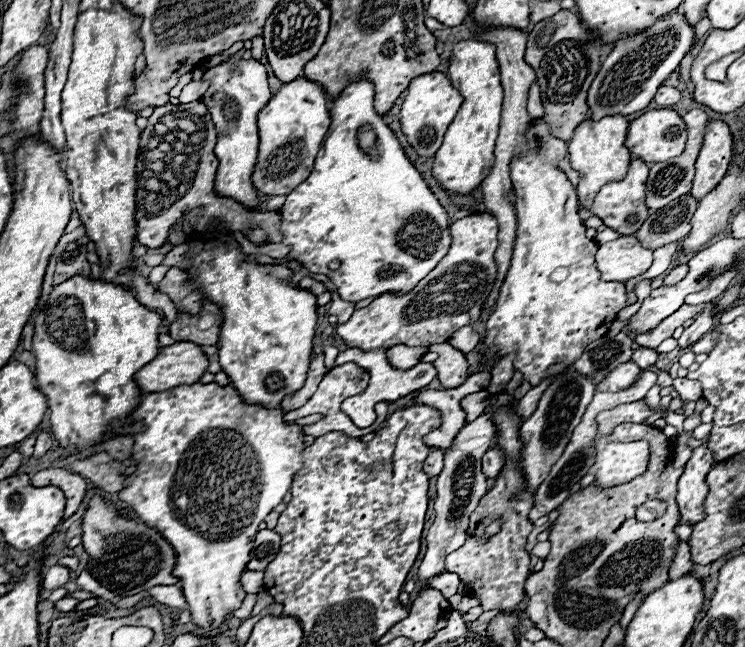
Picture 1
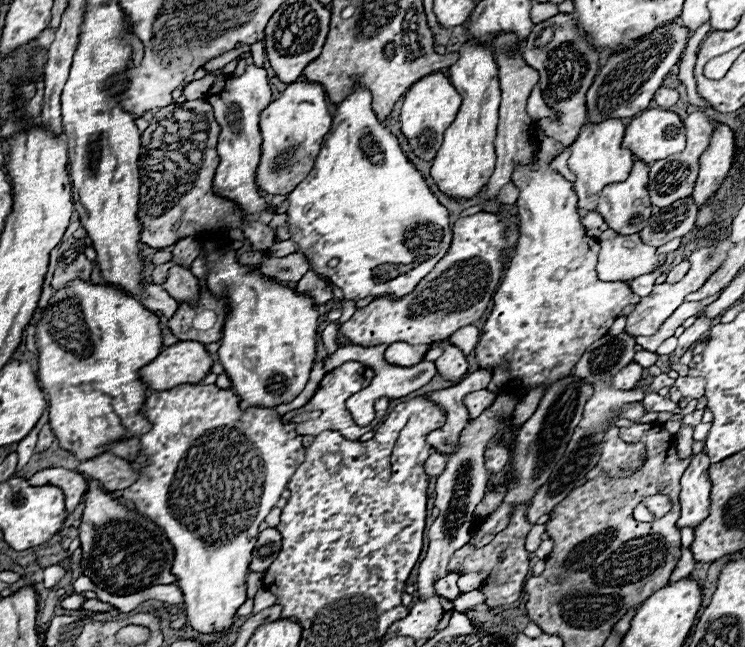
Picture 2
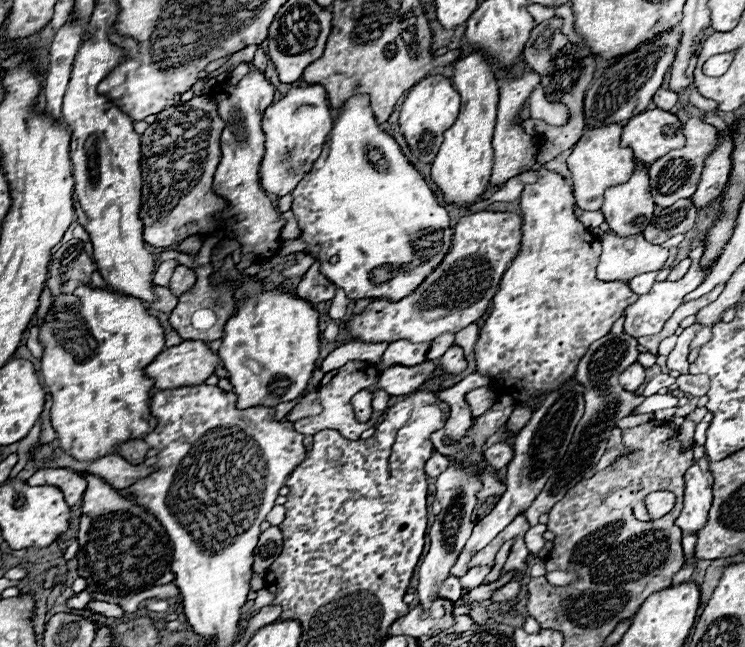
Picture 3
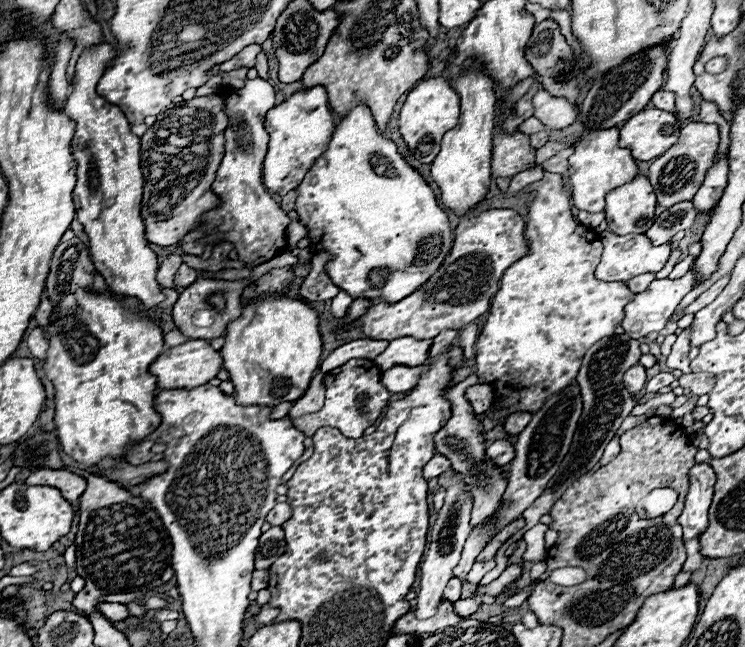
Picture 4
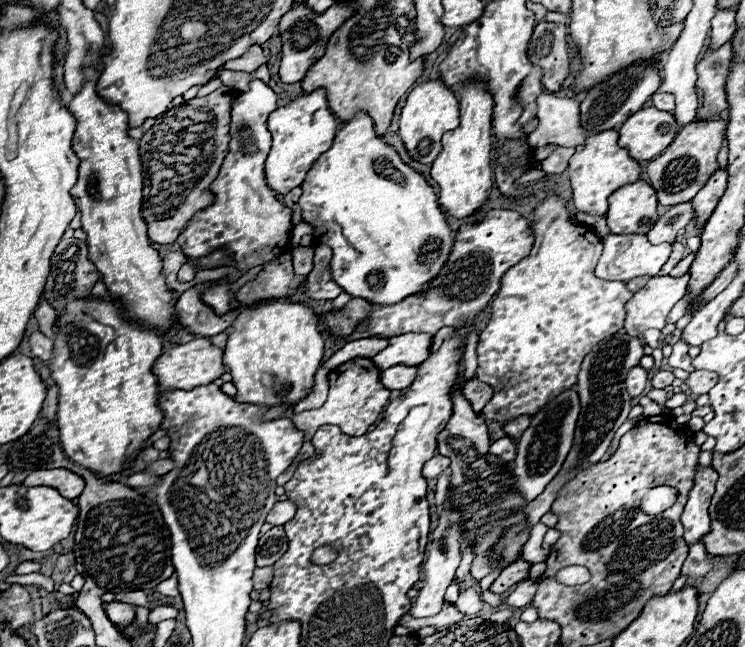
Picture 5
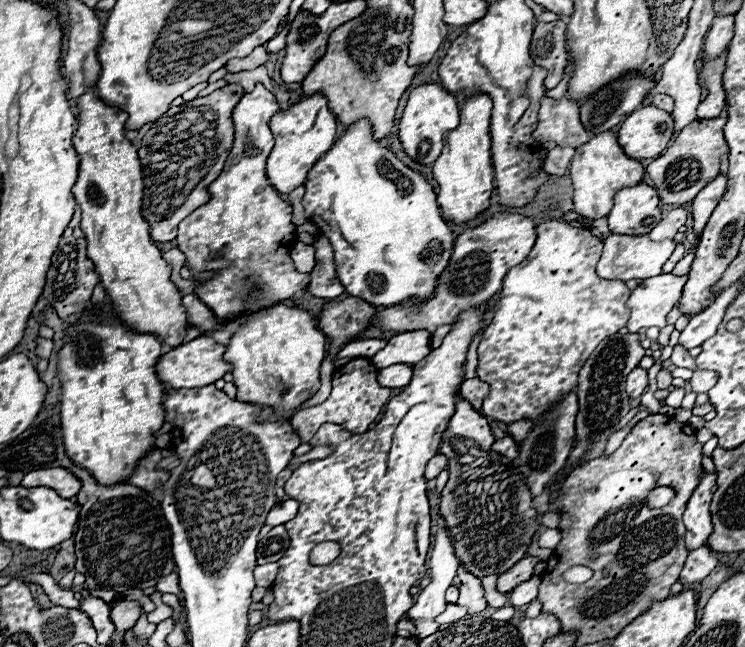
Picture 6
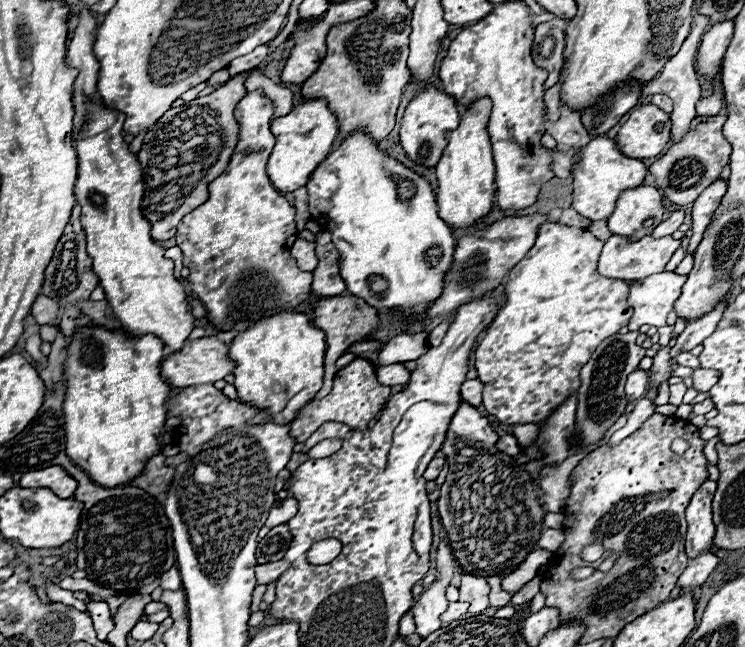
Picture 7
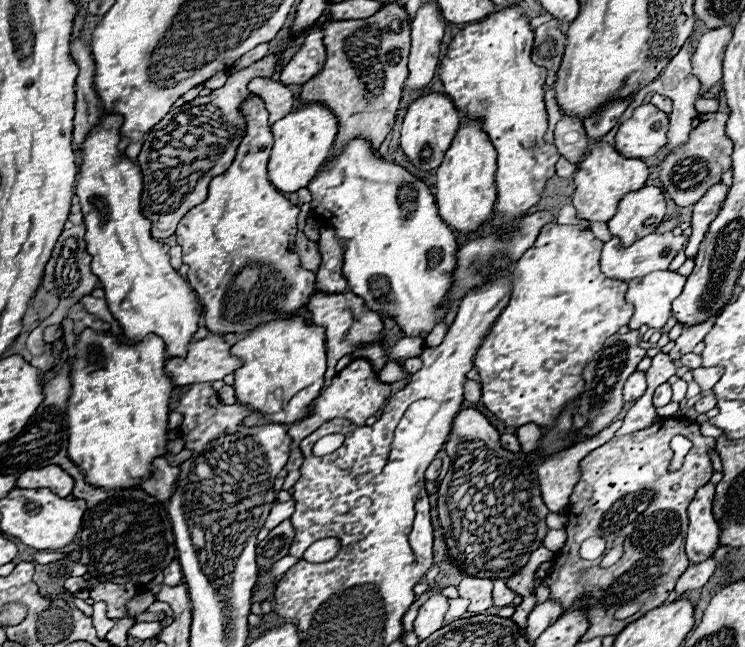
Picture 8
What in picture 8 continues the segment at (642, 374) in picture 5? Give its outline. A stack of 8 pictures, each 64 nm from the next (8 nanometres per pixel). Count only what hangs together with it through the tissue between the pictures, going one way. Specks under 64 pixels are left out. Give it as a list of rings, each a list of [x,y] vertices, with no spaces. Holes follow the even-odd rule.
[[[634,372],[624,384],[624,400],[634,402],[638,400],[646,390],[646,374],[644,372]]]

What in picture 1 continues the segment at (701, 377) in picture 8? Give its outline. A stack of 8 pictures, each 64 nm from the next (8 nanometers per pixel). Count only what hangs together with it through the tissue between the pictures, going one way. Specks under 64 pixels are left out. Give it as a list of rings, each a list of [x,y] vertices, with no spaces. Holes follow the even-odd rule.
[[[674,378],[674,390],[680,394],[682,400],[690,402],[690,400],[698,400],[702,398],[702,386],[696,380],[688,380],[688,378]]]

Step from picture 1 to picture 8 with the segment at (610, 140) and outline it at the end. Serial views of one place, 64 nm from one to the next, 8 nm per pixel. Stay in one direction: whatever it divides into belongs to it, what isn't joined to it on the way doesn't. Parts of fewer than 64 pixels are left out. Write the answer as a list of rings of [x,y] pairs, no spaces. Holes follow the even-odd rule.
[[[594,142],[592,150],[584,156],[584,160],[578,164],[578,170],[574,172],[576,192],[574,192],[572,204],[578,210],[578,216],[582,220],[608,222],[608,218],[612,218],[612,214],[618,208],[618,200],[624,194],[642,188],[648,174],[650,174],[648,166],[642,160],[624,158],[616,152],[614,146],[610,146],[606,142]]]

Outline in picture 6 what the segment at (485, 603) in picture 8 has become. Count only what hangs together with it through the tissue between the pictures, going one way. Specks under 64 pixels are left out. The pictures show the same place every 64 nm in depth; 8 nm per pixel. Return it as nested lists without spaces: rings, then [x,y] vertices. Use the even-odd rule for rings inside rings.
[[[464,564],[458,568],[458,578],[462,580],[460,584],[460,598],[458,598],[458,606],[466,606],[468,608],[468,616],[472,614],[478,614],[486,608],[486,600],[484,600],[484,588],[482,588],[482,582],[472,576]]]

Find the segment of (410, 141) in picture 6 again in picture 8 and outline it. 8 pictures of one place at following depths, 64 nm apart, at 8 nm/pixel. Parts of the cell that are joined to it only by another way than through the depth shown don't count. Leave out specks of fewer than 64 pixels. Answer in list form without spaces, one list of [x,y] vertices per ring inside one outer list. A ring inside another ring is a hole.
[[[430,92],[426,96],[420,96],[408,106],[408,112],[402,122],[400,130],[400,148],[408,156],[408,160],[420,168],[420,170],[434,170],[440,166],[444,152],[452,144],[452,138],[460,126],[460,114],[454,106],[454,102],[438,92]]]

